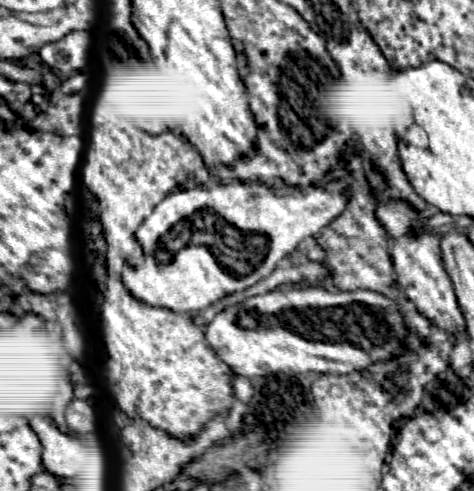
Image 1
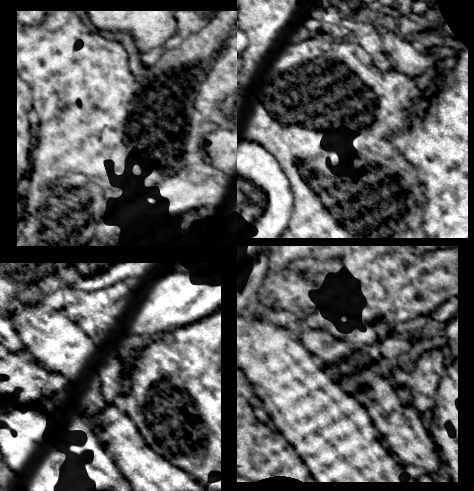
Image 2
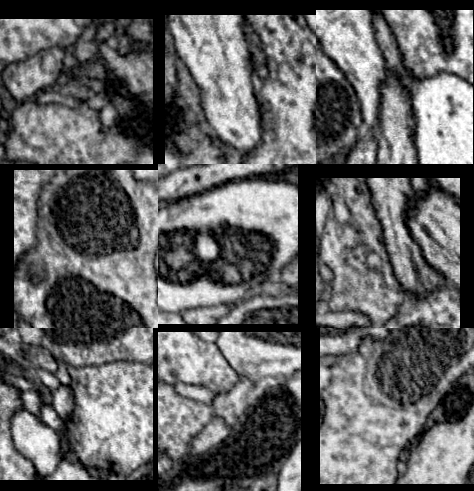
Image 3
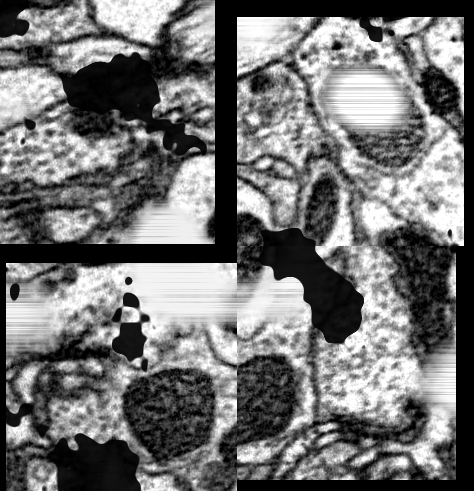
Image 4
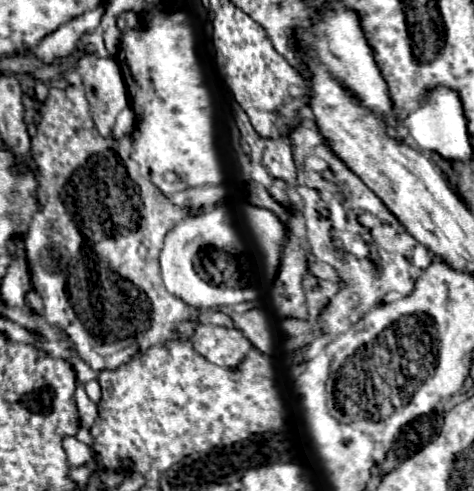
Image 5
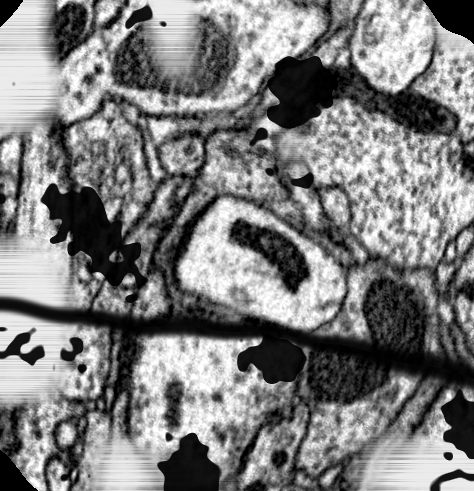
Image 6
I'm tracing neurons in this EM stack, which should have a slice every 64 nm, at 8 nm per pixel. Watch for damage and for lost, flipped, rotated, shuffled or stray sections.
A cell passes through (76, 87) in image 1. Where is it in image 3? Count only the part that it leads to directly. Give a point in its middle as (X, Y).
(49, 97)

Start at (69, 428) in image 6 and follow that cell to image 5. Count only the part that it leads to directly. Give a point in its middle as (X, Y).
(268, 89)

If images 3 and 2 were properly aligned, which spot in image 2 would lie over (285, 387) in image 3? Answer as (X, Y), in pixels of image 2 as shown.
(164, 167)

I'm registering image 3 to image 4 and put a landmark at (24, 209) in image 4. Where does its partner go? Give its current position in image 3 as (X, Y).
(237, 67)

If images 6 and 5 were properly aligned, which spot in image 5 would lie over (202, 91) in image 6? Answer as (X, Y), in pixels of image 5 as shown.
(341, 362)

